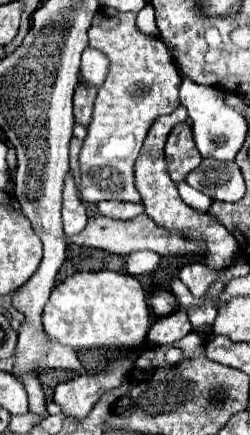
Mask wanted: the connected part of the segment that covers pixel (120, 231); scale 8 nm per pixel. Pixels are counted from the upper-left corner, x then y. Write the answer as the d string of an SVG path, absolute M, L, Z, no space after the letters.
M140 214L132 220L110 220L110 218L104 218L104 216L90 218L86 228L74 238L66 238L66 242L78 244L78 246L100 248L100 250L120 254L120 256L126 256L134 250L154 250L160 256L174 256L174 254L188 254L188 252L198 252L200 254L204 250L204 246L200 242L192 242L192 240L186 242L186 238L180 238L178 234L168 232L166 228L158 226L152 218L148 218L146 214Z

